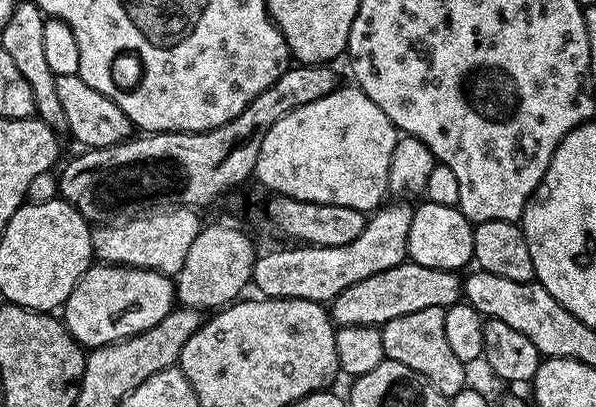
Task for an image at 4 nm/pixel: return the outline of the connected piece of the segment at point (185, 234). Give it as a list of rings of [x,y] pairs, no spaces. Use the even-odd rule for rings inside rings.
[[[170,207],[167,213],[154,213],[151,217],[135,215],[121,223],[95,228],[90,234],[94,257],[108,265],[128,265],[131,269],[151,269],[157,273],[177,275],[191,250],[192,241],[203,229],[203,222],[193,208]]]

